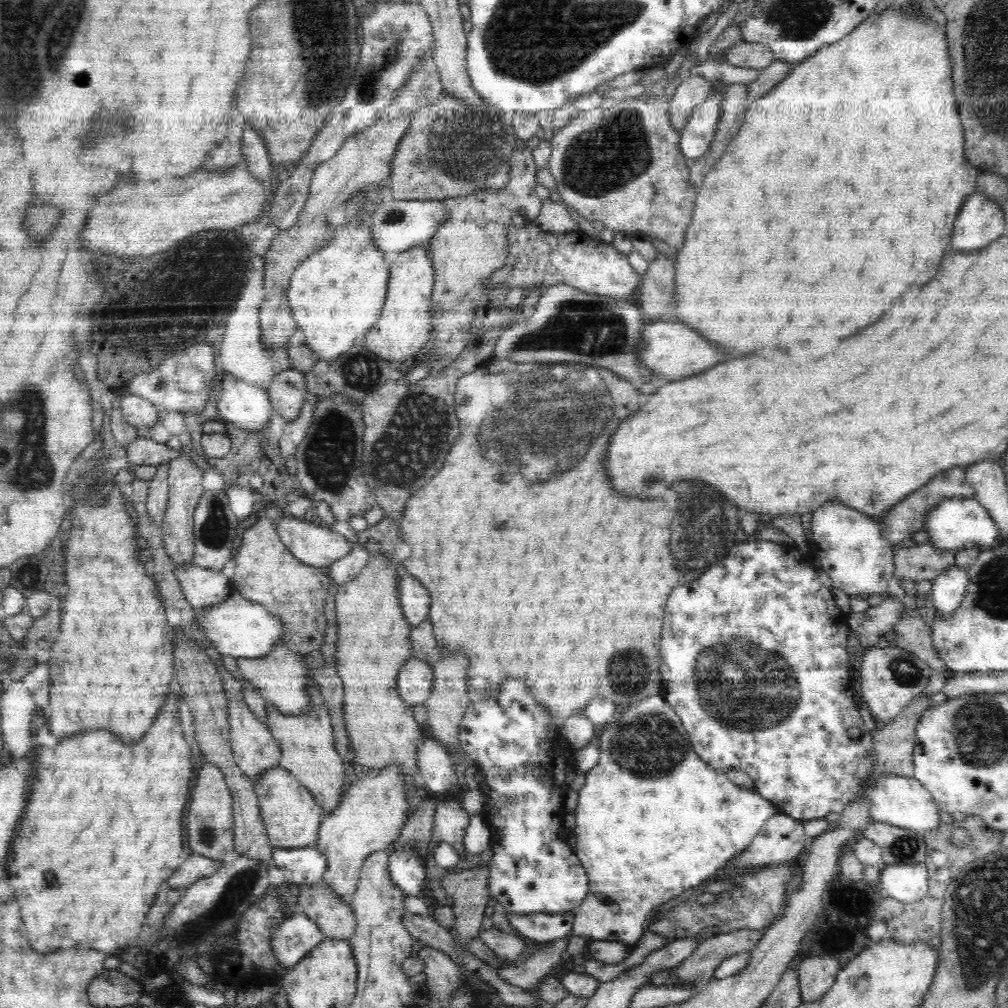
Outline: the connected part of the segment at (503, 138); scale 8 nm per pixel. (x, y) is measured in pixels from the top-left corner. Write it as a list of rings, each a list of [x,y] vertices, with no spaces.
[[[441,93],[436,102],[415,108],[409,116],[408,128],[396,147],[388,192],[398,200],[442,201],[456,196],[470,196],[480,190],[502,190],[510,180],[510,156],[516,150],[518,140],[510,123],[502,122],[506,114],[488,104],[466,105],[452,93]]]

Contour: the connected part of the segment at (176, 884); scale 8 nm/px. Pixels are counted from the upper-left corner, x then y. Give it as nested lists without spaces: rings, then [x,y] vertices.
[[[192,853],[184,859],[178,870],[166,882],[172,890],[185,889],[194,885],[198,880],[213,876],[220,870],[221,864],[221,861]]]

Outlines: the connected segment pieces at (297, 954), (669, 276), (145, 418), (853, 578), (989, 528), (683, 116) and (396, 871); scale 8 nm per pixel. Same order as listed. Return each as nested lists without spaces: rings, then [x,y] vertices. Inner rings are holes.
[[[298,911],[271,934],[270,950],[280,966],[291,969],[324,939],[318,925]]]
[[[659,252],[655,260],[648,262],[638,296],[647,323],[660,320],[665,312],[672,310],[676,298],[675,278],[674,263],[665,254]]]
[[[121,397],[120,400],[123,417],[137,429],[136,438],[146,438],[145,434],[159,421],[159,410],[145,399],[140,400],[140,397]],[[142,428],[148,428],[148,430],[142,430]]]
[[[838,502],[826,504],[812,514],[813,551],[819,554],[821,568],[832,578],[833,586],[850,597],[886,594],[888,582],[895,577],[894,547],[883,538],[880,525],[868,515]]]
[[[973,496],[946,499],[939,502],[926,513],[921,530],[928,532],[928,538],[930,538],[928,545],[938,550],[947,550],[954,555],[958,554],[960,550],[993,547],[997,545],[997,539],[1000,535],[989,512]]]
[[[688,75],[676,88],[669,102],[669,119],[676,130],[689,123],[694,108],[700,106],[711,94],[712,82],[701,75]]]
[[[413,846],[390,851],[388,870],[392,883],[406,895],[418,897],[428,888],[424,862]]]

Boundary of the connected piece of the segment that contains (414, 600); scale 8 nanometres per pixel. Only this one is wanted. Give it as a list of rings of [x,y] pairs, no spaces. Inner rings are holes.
[[[406,569],[399,570],[398,598],[401,611],[405,619],[413,626],[419,625],[427,619],[430,608],[430,594],[428,590],[412,576],[406,574]]]

